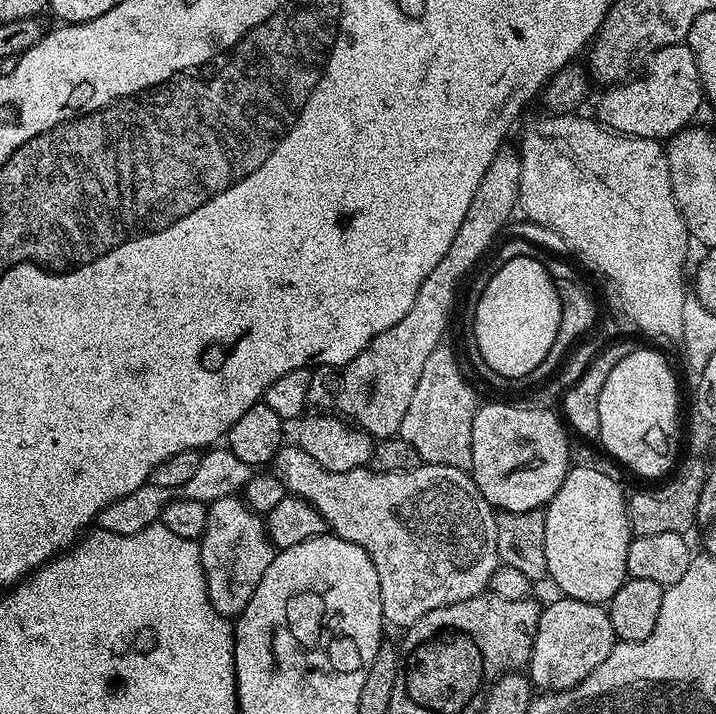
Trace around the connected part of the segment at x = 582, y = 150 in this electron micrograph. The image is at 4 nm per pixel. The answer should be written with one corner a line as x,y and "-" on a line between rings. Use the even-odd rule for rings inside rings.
569,114
567,116
541,115
541,120
532,120
528,129
524,132
524,141
518,147
520,157
520,199
519,211
525,212
536,224
544,228
553,228
586,263
592,268
597,268
614,287
620,291
622,299
628,303
627,319
637,328
640,327
646,335
657,345
680,342
682,336
682,310
686,299
684,292
684,263
688,260
688,244
690,237
688,227
680,213
678,202
674,198
672,189
672,175
668,165
668,153
665,145
658,140
650,138
638,138
637,136
624,136
620,132
613,132
595,118
580,116
581,114

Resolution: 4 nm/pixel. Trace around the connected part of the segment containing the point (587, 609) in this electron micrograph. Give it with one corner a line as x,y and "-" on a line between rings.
559,599
541,611
532,657
526,665
526,675
532,681
533,689
541,693
561,692
578,686
606,662
610,650
618,642
607,611
601,605

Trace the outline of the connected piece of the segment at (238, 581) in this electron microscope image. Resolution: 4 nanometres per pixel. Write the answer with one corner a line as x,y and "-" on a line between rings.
239,495
213,500
208,505
206,530
198,543
202,570
208,583
208,597
214,610
225,618
239,616
242,610
246,610
246,602
250,602
258,582
262,582
262,574
266,574
266,566
270,566
274,555
274,549
268,537
268,529
264,526
264,516
250,511

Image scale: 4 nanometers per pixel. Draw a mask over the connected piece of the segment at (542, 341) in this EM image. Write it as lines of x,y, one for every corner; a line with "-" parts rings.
510,258
487,283
483,295
474,304
474,310
474,331
484,364
508,376
520,376
522,372
528,372
544,352
548,352
552,336
556,336
556,316
560,316
556,281
546,272
542,261

